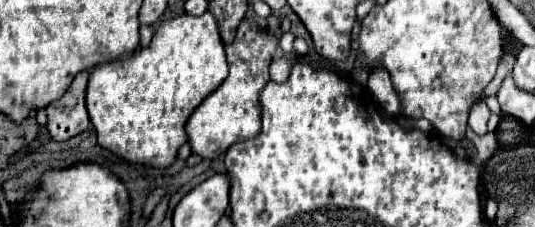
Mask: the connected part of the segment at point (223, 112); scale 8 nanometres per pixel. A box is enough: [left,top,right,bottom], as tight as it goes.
[187,18,279,160]

